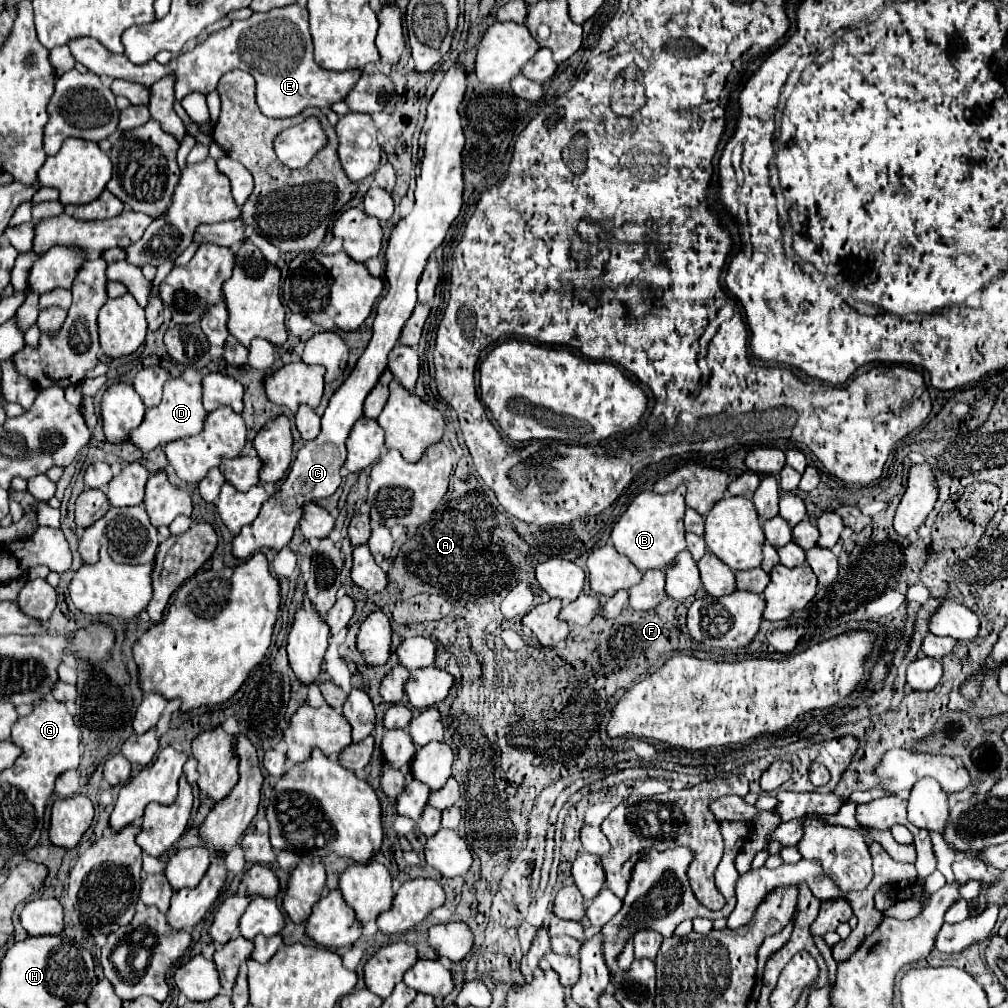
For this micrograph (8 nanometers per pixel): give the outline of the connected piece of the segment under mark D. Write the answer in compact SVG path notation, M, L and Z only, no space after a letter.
M180 377L168 379L164 385L164 397L158 407L152 407L146 411L146 419L138 429L130 433L130 441L140 447L142 451L150 451L162 443L170 443L174 439L196 435L204 429L208 411L202 407L202 385L200 383L186 383Z

